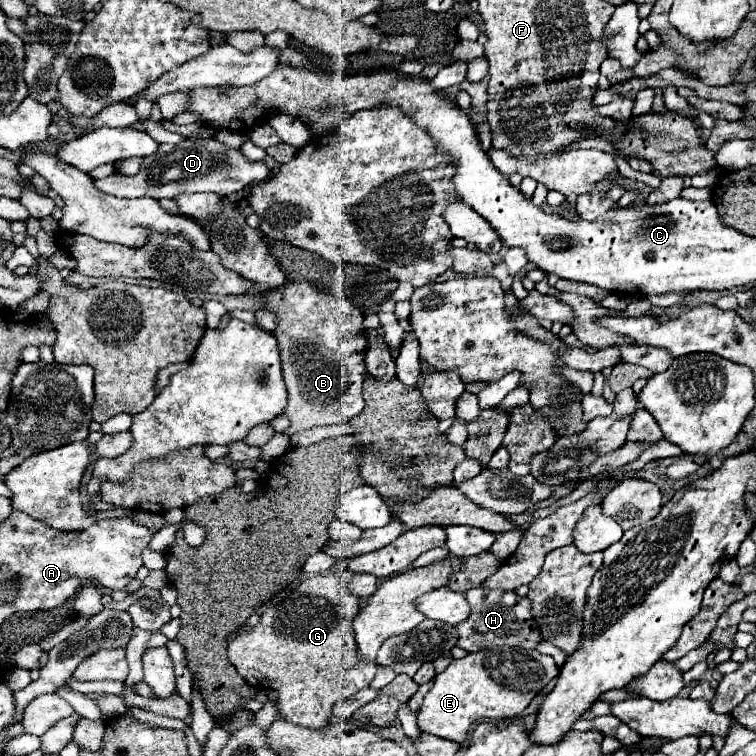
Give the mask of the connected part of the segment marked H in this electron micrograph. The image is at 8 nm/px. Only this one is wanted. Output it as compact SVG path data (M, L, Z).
M472 588L464 592L464 598L470 604L470 616L462 624L456 626L458 640L456 646L466 652L478 652L492 646L520 646L526 650L532 650L542 638L540 630L532 624L530 614L530 600L520 598L514 592L500 592L500 590L482 590Z

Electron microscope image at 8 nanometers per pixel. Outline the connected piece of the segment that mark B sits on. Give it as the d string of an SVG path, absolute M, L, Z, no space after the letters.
M292 282L286 288L272 290L266 296L266 300L268 300L268 310L276 312L278 316L278 326L274 336L280 346L284 382L288 386L286 414L290 418L290 428L286 430L286 434L294 434L312 426L346 424L352 416L360 414L364 408L362 380L368 376L364 364L364 352L368 348L368 342L364 338L362 312L350 300L330 296L308 282Z

